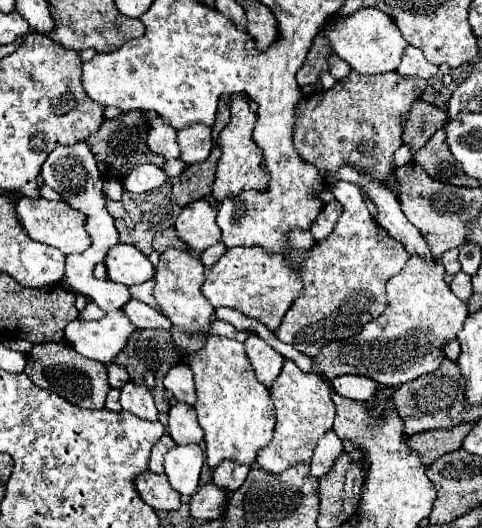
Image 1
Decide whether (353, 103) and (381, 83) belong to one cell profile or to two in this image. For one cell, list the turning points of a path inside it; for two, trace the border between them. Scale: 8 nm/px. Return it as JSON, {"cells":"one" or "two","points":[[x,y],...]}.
{"cells":"one","points":[[373,102]]}

